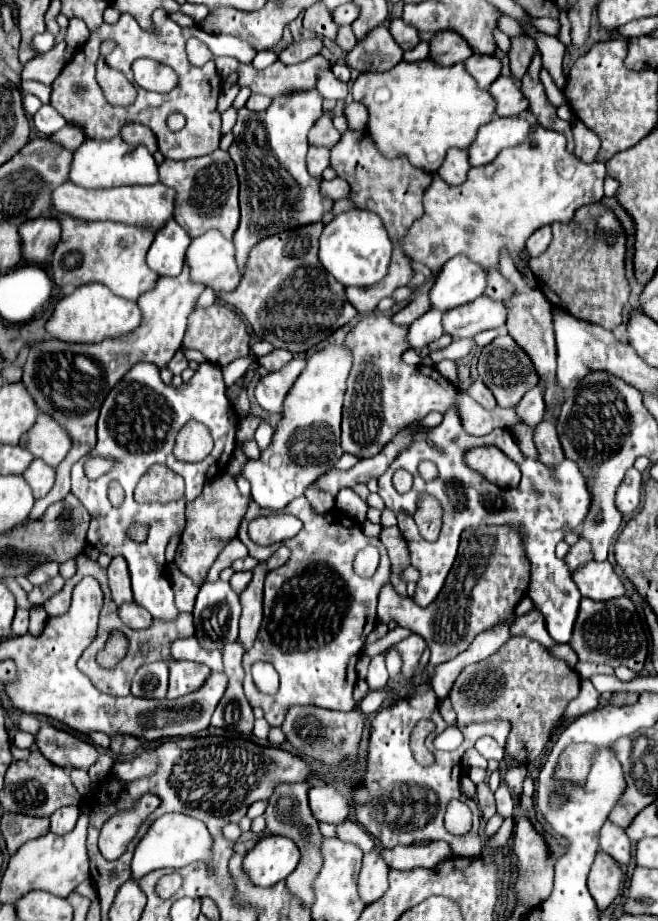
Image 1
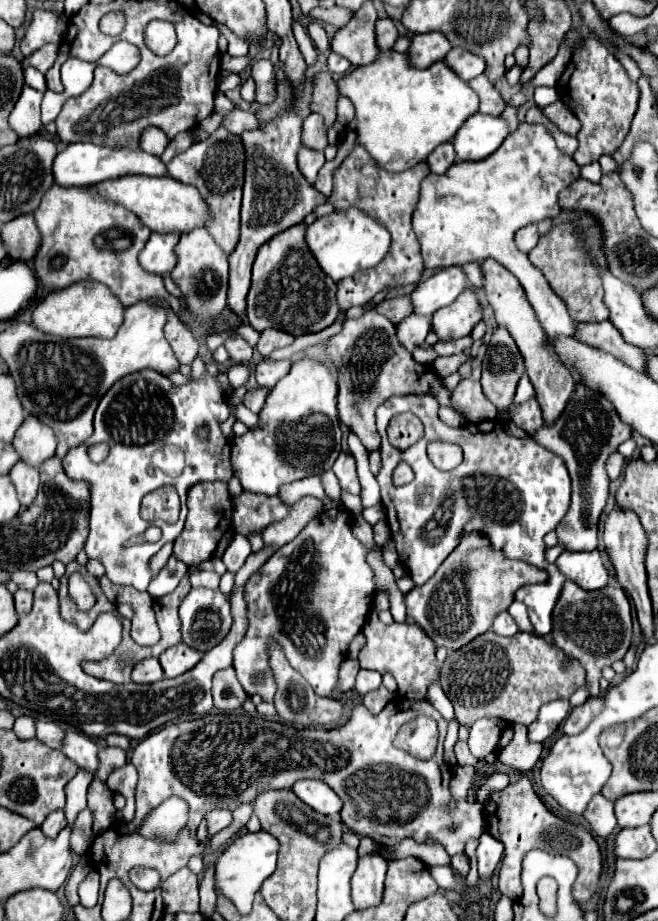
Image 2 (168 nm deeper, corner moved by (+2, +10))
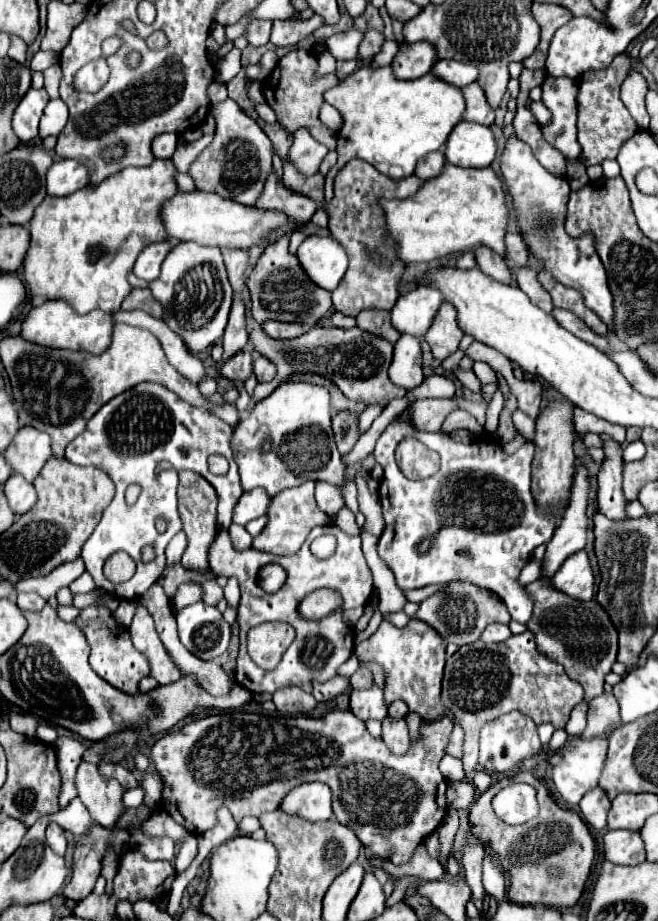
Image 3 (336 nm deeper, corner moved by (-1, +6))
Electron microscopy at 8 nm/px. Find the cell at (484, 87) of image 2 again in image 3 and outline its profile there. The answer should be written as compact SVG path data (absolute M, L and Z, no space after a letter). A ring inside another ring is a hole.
M472 82L472 84L468 84L468 86L460 88L460 90L462 90L464 100L466 100L466 110L462 114L462 120L484 124L484 126L492 126L494 110L488 106L482 88L476 82Z

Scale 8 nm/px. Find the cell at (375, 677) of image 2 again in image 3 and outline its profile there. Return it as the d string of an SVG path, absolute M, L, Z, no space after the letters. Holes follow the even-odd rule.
M378 686L368 690L352 690L350 692L350 712L366 722L366 720L384 720L388 708L384 708L384 696Z

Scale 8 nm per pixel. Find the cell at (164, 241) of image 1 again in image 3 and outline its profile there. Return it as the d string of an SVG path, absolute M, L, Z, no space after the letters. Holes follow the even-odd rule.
M160 242L160 244L150 244L140 252L136 264L134 264L134 274L146 282L152 282L160 276L160 264L170 252L170 242Z

